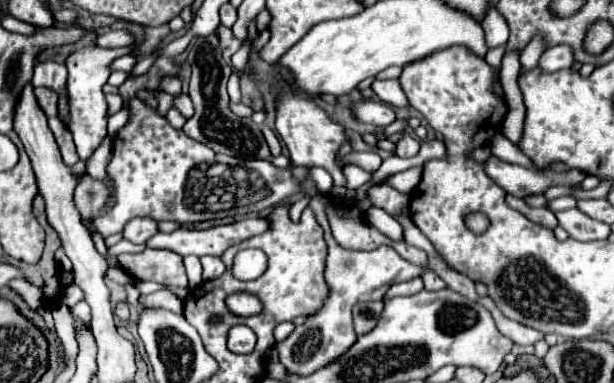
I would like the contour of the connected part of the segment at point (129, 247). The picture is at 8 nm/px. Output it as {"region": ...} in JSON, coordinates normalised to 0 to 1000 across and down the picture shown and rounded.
{"region":[[[199,624],[195,634],[189,634],[186,645],[176,650],[176,663],[189,671],[189,666],[195,666],[195,661],[225,661],[228,650],[231,650],[231,640],[221,640],[221,634],[208,629],[208,624]]]}

